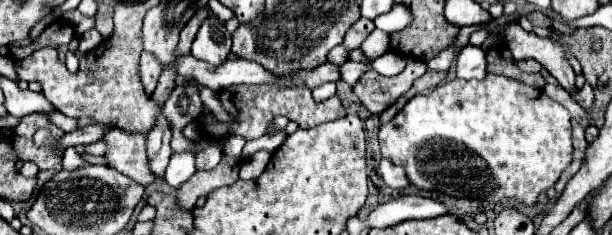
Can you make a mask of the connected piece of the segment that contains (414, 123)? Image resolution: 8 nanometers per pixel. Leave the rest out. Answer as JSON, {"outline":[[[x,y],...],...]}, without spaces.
{"outline":[[[493,73],[483,81],[453,79],[429,93],[415,95],[389,123],[381,125],[377,137],[381,155],[401,165],[413,185],[451,197],[487,199],[491,203],[519,199],[525,205],[533,205],[545,189],[555,185],[573,159],[569,111],[549,99],[541,89]]]}

